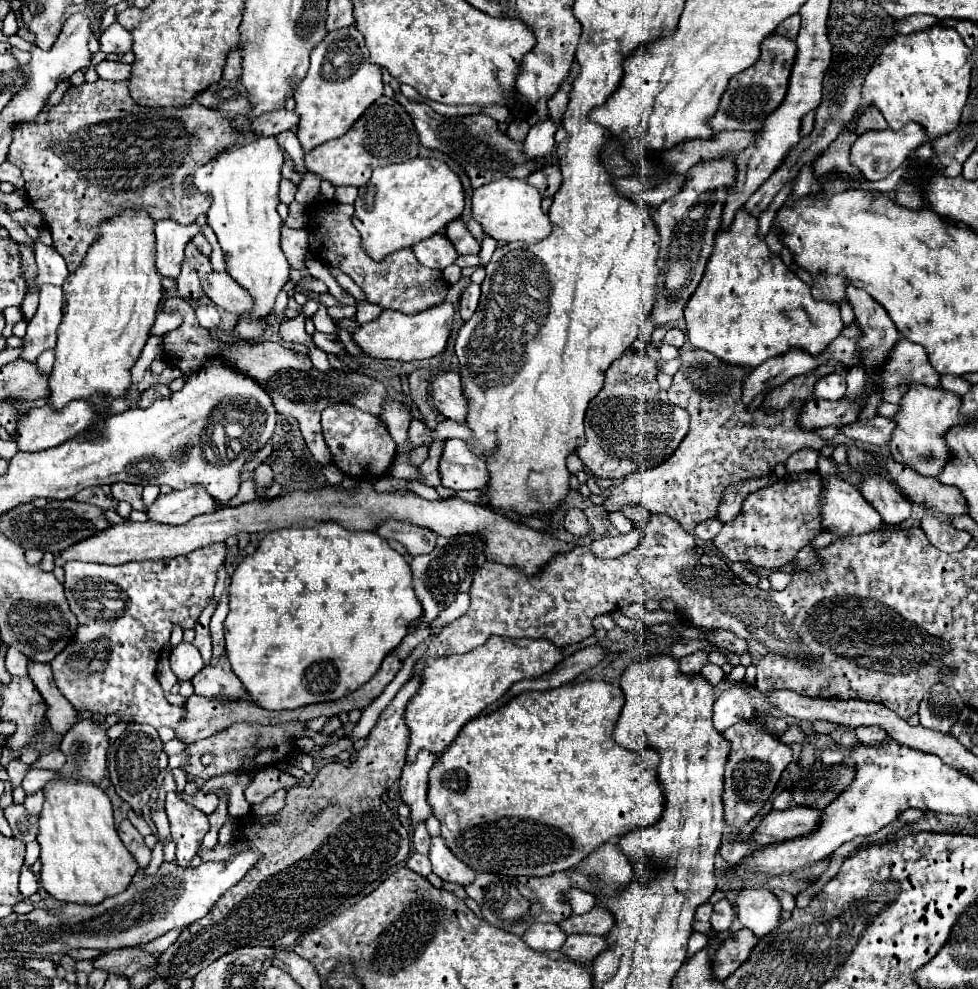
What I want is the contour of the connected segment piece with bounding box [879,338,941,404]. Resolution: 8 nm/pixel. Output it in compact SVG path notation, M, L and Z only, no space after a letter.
M901 338L891 352L891 362L887 362L879 382L883 382L883 398L891 404L899 404L911 384L941 388L941 376L929 364L923 346L907 342L907 338Z

